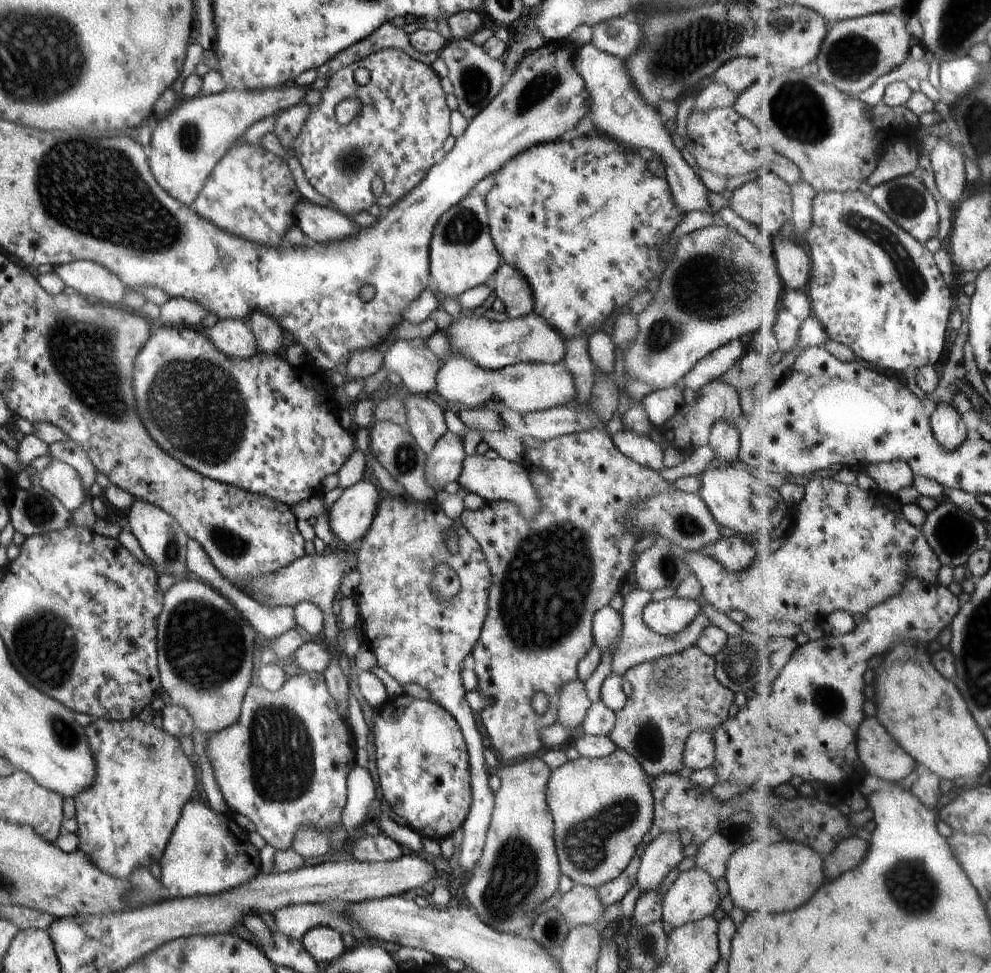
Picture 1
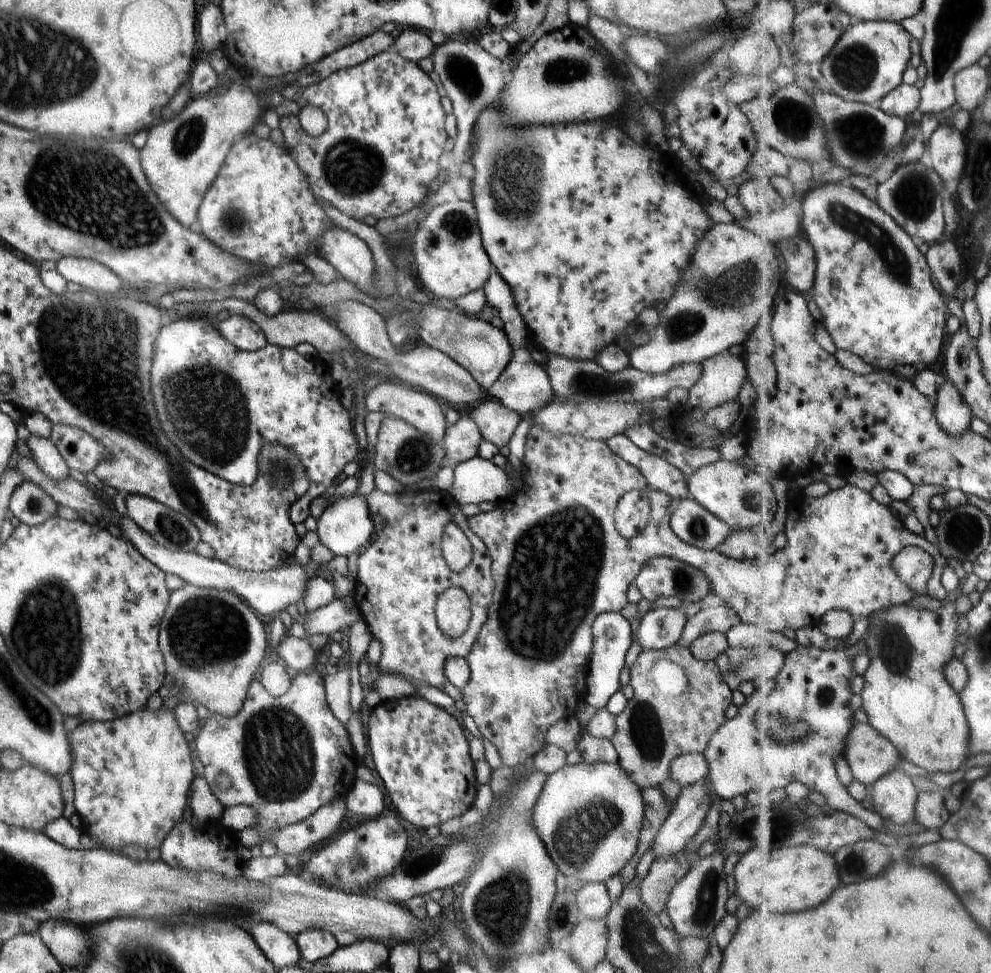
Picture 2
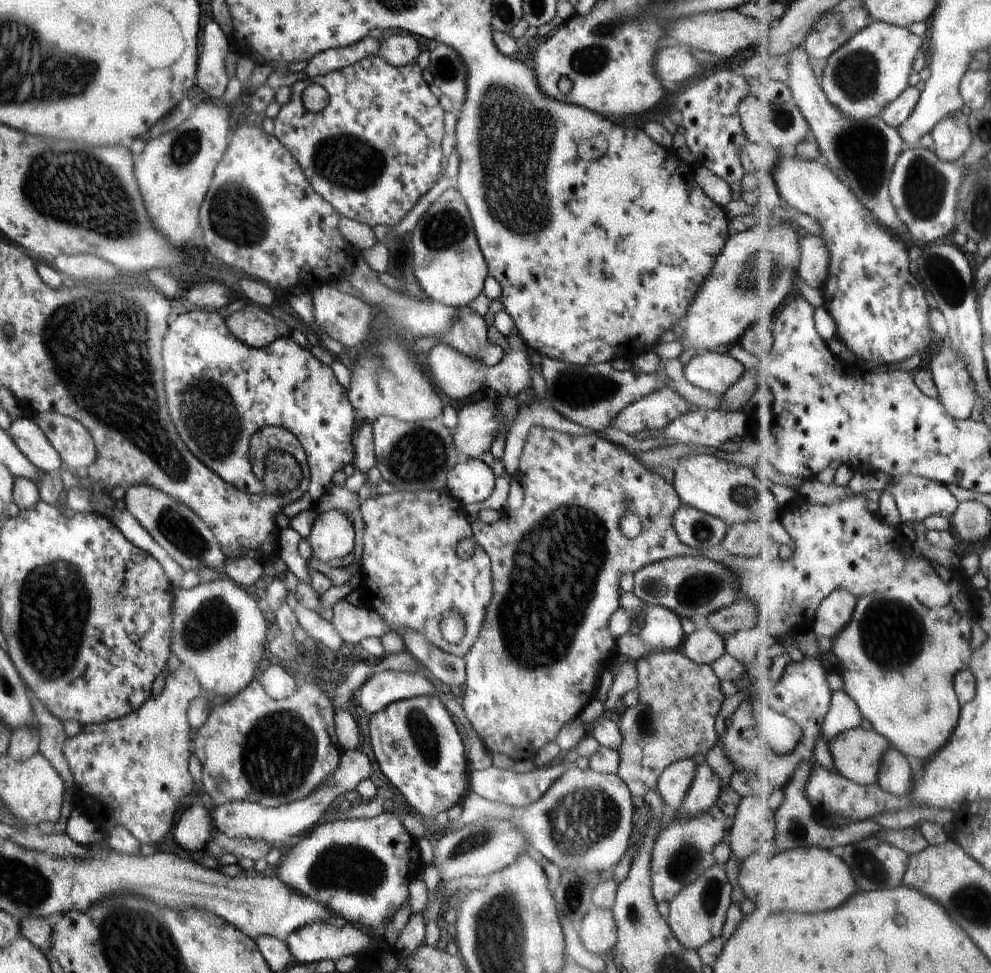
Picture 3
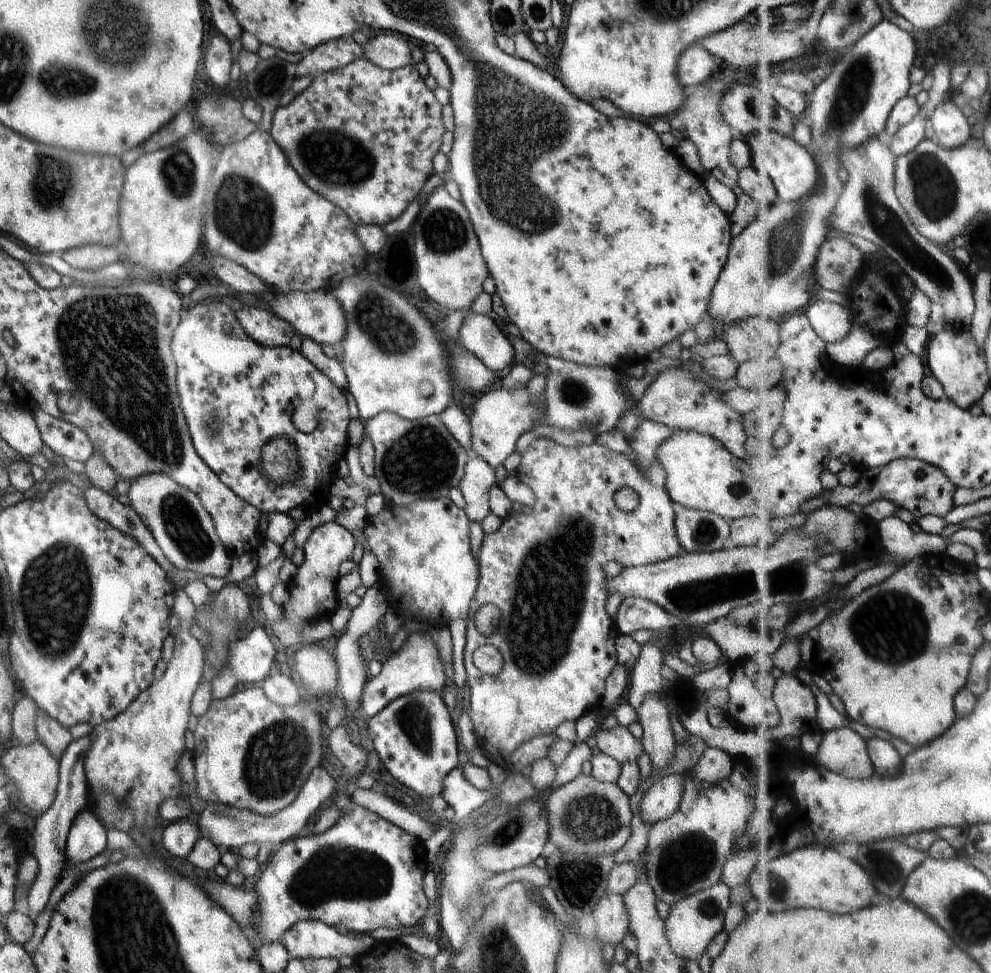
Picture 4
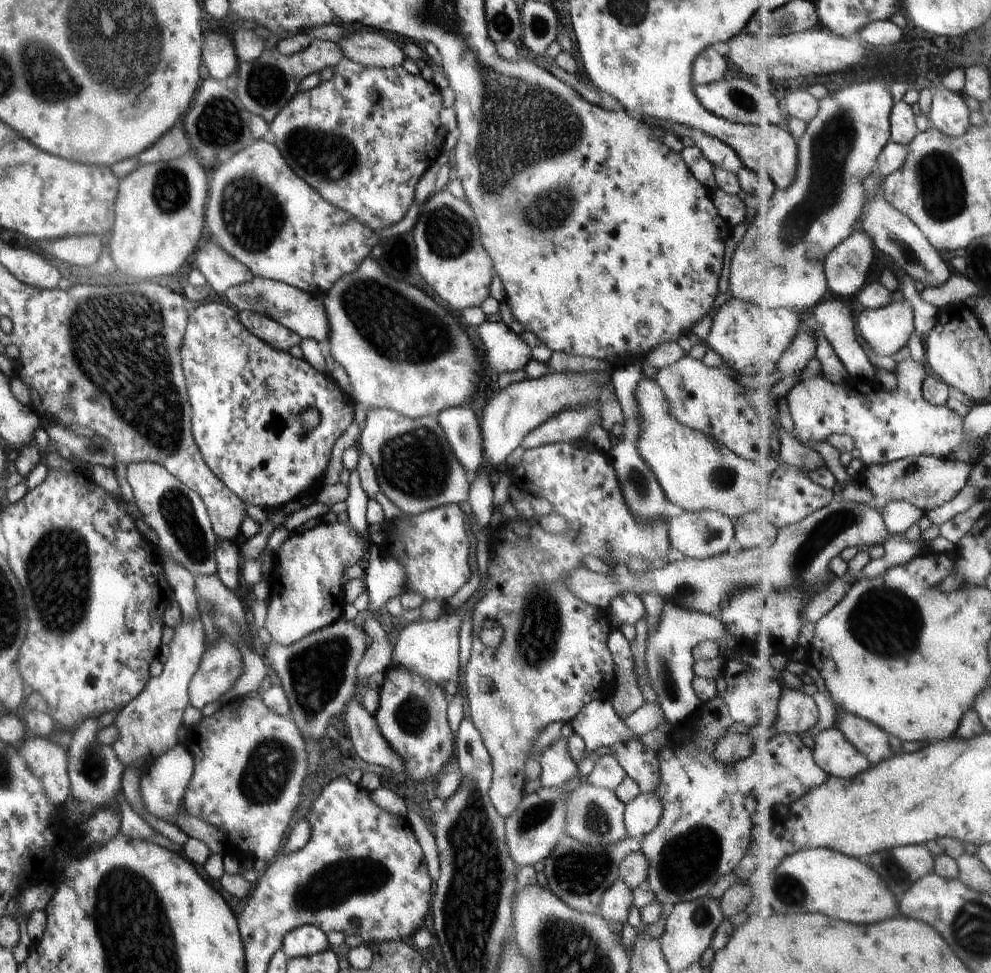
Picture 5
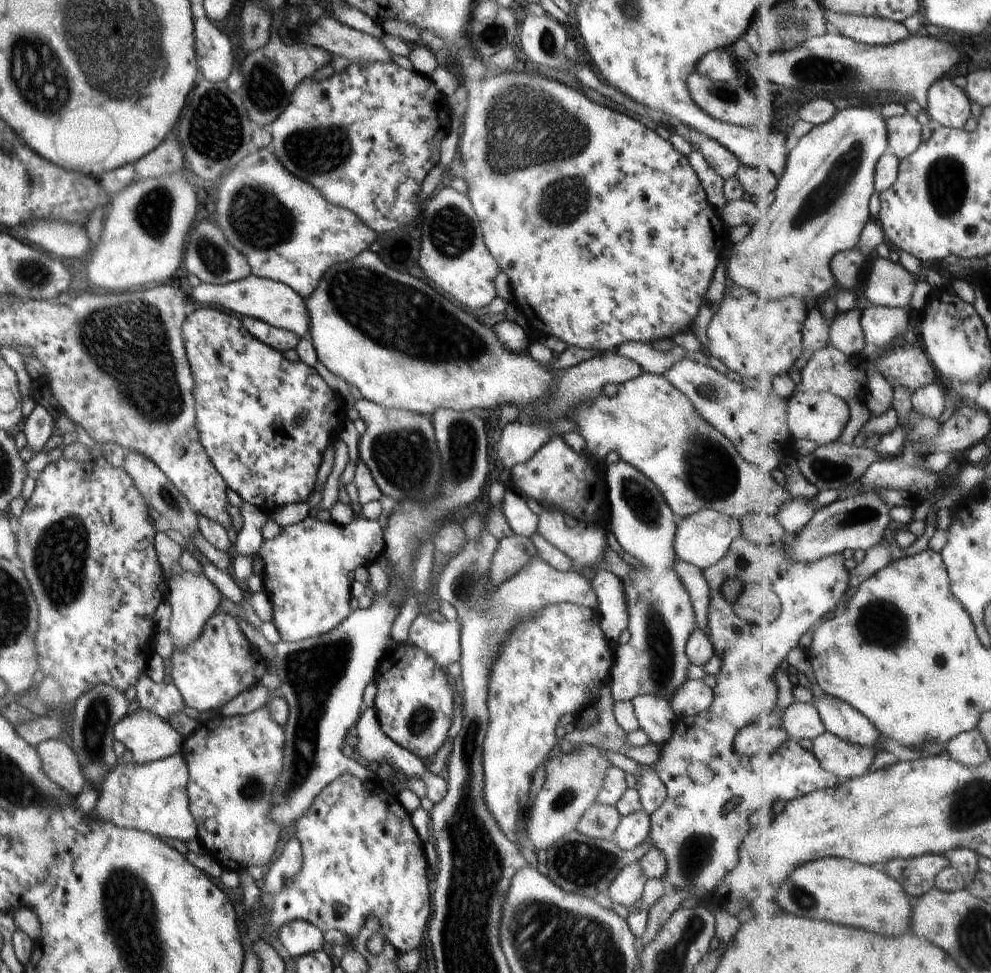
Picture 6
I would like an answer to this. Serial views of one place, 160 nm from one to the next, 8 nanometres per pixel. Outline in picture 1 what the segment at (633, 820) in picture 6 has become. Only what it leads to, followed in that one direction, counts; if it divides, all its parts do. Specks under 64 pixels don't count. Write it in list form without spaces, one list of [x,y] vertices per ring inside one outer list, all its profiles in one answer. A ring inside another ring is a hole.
[[[694,731],[686,739],[683,763],[691,771],[710,768],[715,757],[712,731]]]

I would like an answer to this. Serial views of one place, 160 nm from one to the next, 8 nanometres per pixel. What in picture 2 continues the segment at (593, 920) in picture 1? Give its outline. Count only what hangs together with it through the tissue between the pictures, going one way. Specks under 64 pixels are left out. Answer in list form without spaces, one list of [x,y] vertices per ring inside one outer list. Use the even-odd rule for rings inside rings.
[[[586,883],[576,892],[575,901],[584,918],[606,921],[611,902],[605,883]]]

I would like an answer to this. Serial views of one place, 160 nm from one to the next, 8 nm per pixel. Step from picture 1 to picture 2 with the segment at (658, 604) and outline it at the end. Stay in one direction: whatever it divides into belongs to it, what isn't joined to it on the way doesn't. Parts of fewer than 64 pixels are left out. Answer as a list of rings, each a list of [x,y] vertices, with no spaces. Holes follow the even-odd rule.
[[[660,607],[650,609],[640,619],[632,638],[642,651],[657,651],[675,646],[688,624],[684,610]]]

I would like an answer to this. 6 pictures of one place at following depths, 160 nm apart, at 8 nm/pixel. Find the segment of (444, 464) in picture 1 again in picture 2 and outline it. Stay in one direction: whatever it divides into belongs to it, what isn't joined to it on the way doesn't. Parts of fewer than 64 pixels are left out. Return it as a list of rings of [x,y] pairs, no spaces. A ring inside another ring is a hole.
[[[464,416],[458,422],[447,425],[443,438],[443,449],[452,467],[478,455],[478,446],[482,440],[476,423]]]

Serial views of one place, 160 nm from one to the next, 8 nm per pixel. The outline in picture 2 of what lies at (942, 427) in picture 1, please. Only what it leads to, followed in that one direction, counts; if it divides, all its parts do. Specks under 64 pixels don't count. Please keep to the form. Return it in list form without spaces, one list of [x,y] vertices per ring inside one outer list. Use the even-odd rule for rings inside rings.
[[[951,378],[940,387],[936,405],[940,424],[950,434],[961,435],[970,430],[975,417],[973,408]]]

